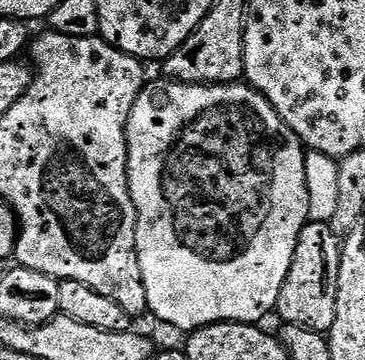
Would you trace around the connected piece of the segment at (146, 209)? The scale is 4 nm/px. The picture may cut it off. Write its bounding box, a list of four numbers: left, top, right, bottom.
[127,78,310,334]

